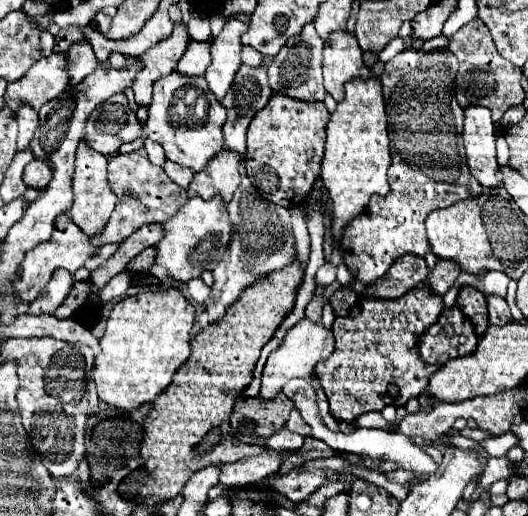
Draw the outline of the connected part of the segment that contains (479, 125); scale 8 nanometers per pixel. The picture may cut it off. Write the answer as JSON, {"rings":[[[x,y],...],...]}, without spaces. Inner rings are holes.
{"rings":[[[465,108],[463,142],[467,150],[467,164],[471,174],[483,188],[497,188],[503,184],[503,174],[495,160],[495,126],[489,108]]]}

